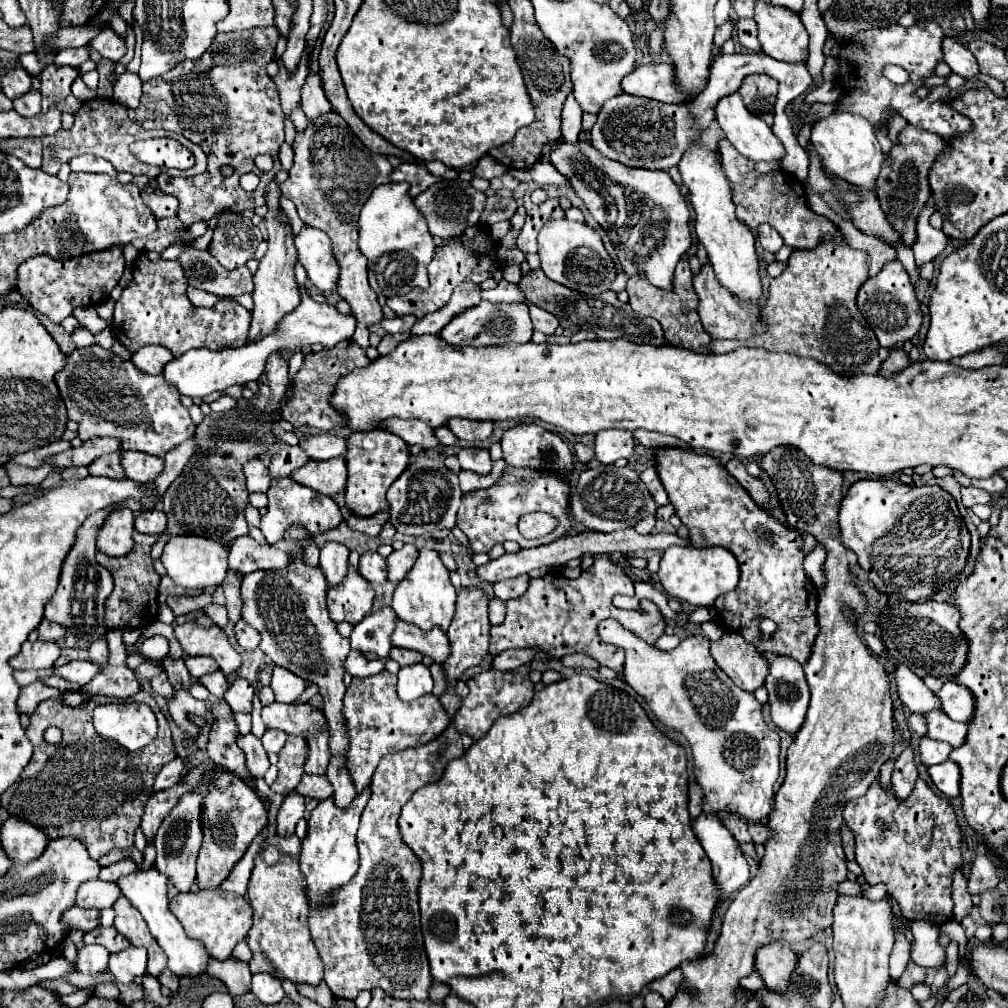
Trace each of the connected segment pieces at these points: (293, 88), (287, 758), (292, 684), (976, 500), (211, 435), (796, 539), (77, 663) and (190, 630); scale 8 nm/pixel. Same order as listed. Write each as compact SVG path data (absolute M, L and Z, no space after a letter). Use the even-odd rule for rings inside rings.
M306 52L298 64L298 70L288 76L286 70L282 68L280 64L280 74L274 78L276 82L276 88L278 88L278 94L280 94L280 104L282 104L282 112L286 118L290 118L292 110L296 110L300 106L300 86L304 84L308 76L308 70L306 70Z
M288 736L284 748L278 752L278 778L270 786L272 792L278 794L290 794L302 774L304 774L304 756L306 756L306 740L300 736Z
M276 666L274 672L272 672L272 684L270 684L270 688L274 690L276 702L284 702L284 704L294 702L306 690L306 686L308 686L306 680L302 680L300 676L292 674L286 668L278 668Z
M974 486L962 488L962 504L966 508L970 508L974 504L990 504L990 498L992 496L986 490L980 490L980 488L974 488Z
M272 352L258 380L258 392L250 400L240 398L240 410L234 408L222 414L210 414L196 426L194 436L198 436L198 448L194 448L194 456L162 498L162 510L168 516L168 534L206 536L218 540L224 548L230 548L238 536L248 534L244 508L248 506L250 492L242 468L246 460L260 458L280 442L272 424L276 422L274 412L278 410L286 388L288 362L280 352Z
M684 448L654 450L658 478L674 506L682 524L690 530L694 546L720 546L730 550L740 564L740 582L734 592L720 596L714 608L724 630L742 634L758 652L774 652L790 656L804 664L812 652L816 622L816 588L808 580L800 554L800 534L786 524L774 520L766 510L750 500L748 492L726 472L726 468L710 454L696 454ZM770 618L778 624L774 640L760 640L758 620Z
M72 660L70 664L56 668L58 676L62 676L70 682L76 682L80 686L90 682L96 676L96 672L98 672L98 664L90 662L90 660Z
M192 622L174 626L174 634L186 652L186 656L208 656L214 658L220 670L230 676L242 666L240 652L228 642L226 632L220 626L200 628Z

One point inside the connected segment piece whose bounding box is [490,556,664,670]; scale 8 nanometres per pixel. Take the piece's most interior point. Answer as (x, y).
(556, 615)

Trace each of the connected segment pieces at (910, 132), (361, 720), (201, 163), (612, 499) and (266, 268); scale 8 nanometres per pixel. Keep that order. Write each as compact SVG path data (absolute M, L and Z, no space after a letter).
M908 124L898 134L898 144L892 146L890 154L884 158L882 172L876 180L876 196L882 204L882 210L888 218L888 222L894 226L894 230L900 232L902 242L906 246L912 246L916 240L916 222L918 212L928 204L930 200L930 184L928 184L928 170L932 168L936 156L944 150L944 138L932 132L926 132L922 128L914 128Z
M386 670L370 678L352 678L352 684L346 688L346 696L342 700L342 714L350 736L346 768L356 788L356 796L360 796L368 786L382 756L426 744L448 726L448 714L434 694L422 696L414 702L402 702L396 696L396 676Z
M96 98L96 100L88 100L80 106L80 110L74 114L74 126L70 130L58 130L56 136L44 136L42 138L42 156L44 156L44 162L42 162L42 170L48 172L48 174L56 174L60 170L62 164L70 162L74 156L78 154L94 154L94 156L100 156L108 162L112 162L112 166L118 170L118 172L130 172L130 174L146 174L150 178L156 178L162 170L158 166L148 166L140 160L136 160L128 146L130 142L136 142L136 140L146 140L146 138L174 138L178 140L180 144L184 144L186 148L190 148L194 152L194 158L196 158L196 164L186 170L186 172L176 172L178 176L194 176L194 174L200 174L206 170L206 154L202 152L200 146L184 140L182 136L174 134L174 132L168 132L168 130L144 130L140 128L136 122L132 122L128 118L128 108L122 106L120 102L116 100L106 100L106 98Z
M598 466L594 470L584 470L578 484L570 492L572 518L594 532L614 532L628 526L636 526L638 520L656 514L658 504L654 504L650 492L630 466Z
M272 182L268 192L266 192L266 206L268 206L268 214L266 214L266 226L268 226L268 252L266 256L260 260L260 266L256 270L254 276L254 310L252 310L252 324L250 324L250 340L262 340L262 336L268 336L270 332L274 332L274 328L278 326L278 320L282 320L282 316L294 312L294 308L298 308L300 304L300 294L298 294L298 284L294 280L294 262L298 260L296 248L294 248L294 232L290 226L284 226L276 220L276 212L280 206L280 188Z

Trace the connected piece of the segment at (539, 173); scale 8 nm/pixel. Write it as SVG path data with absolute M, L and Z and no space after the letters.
M540 160L538 164L534 164L534 168L530 168L532 180L536 182L544 182L544 184L568 184L568 178L562 176L550 162Z

